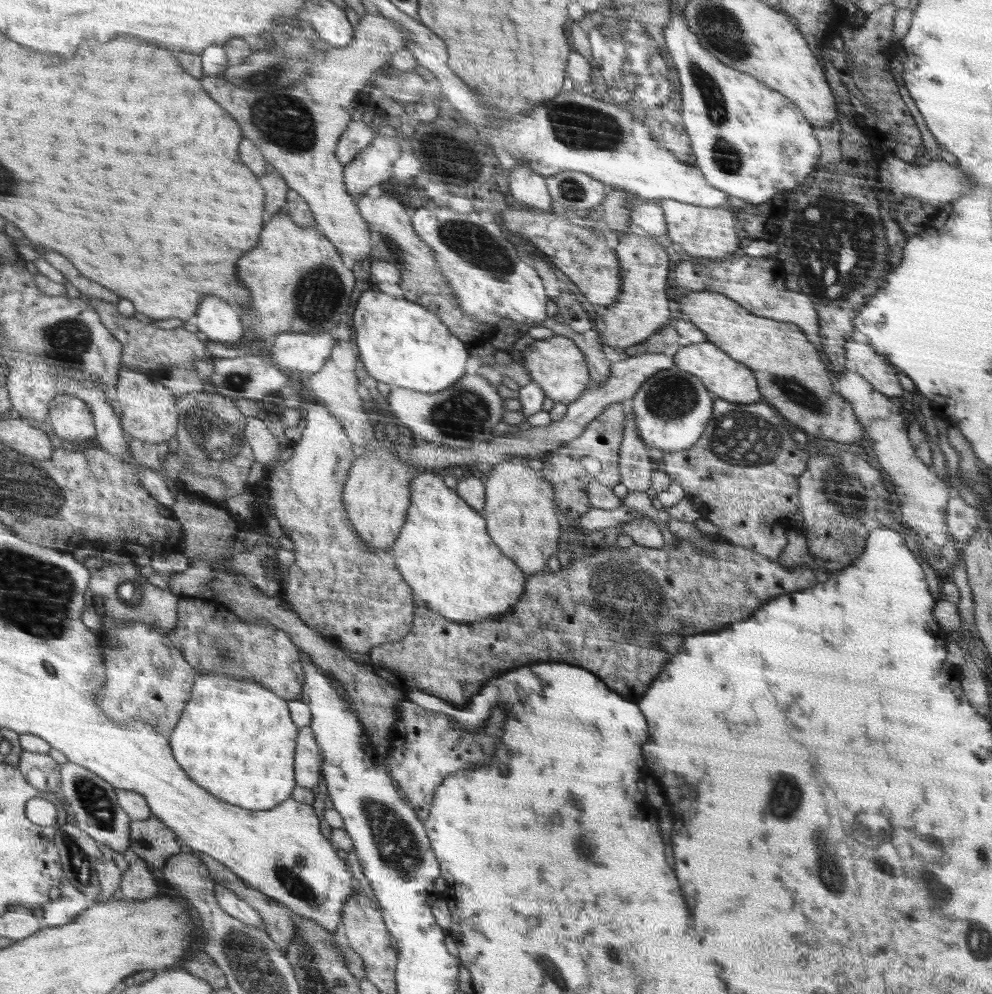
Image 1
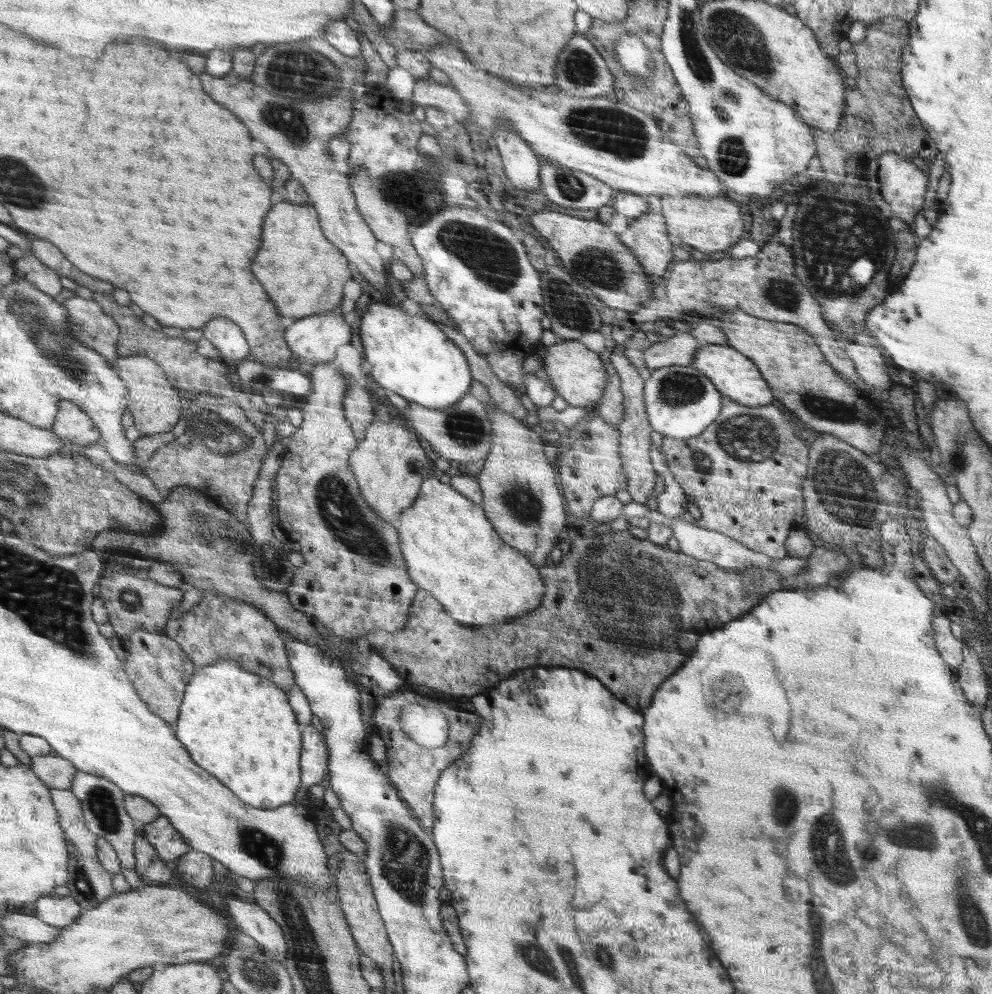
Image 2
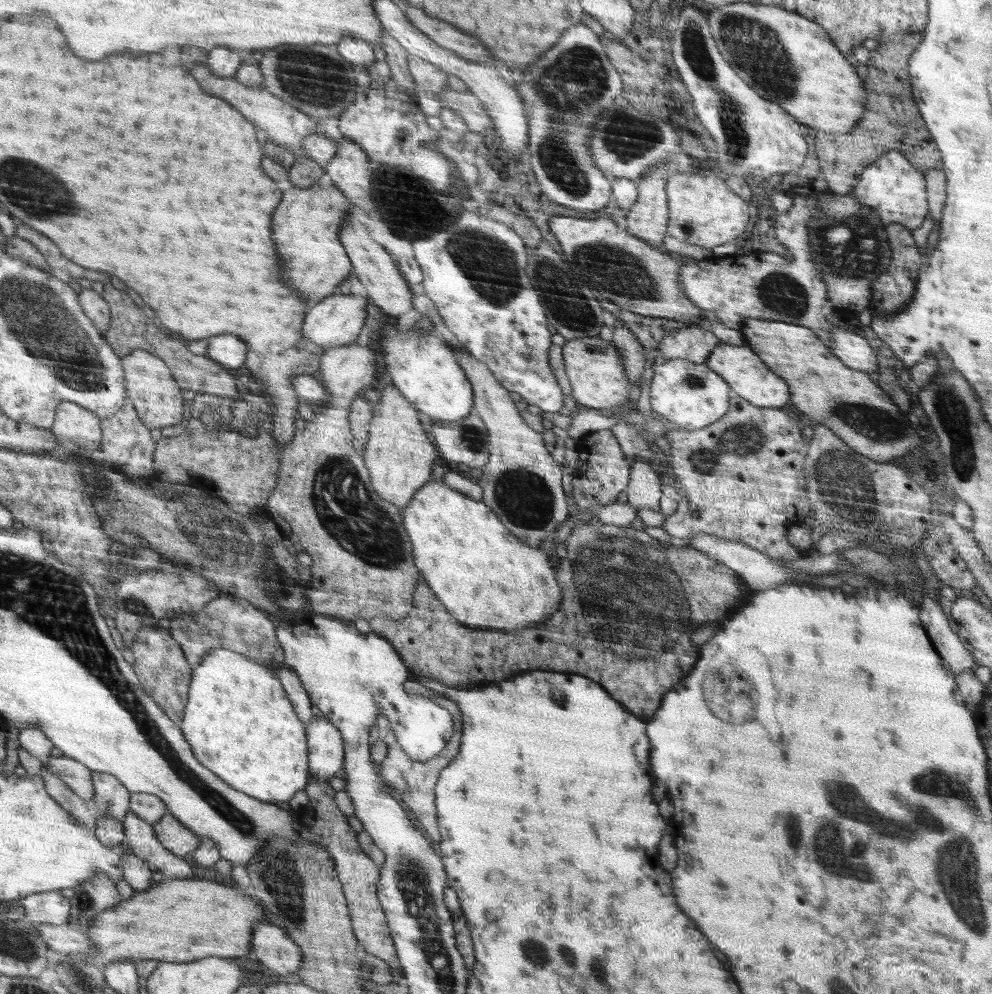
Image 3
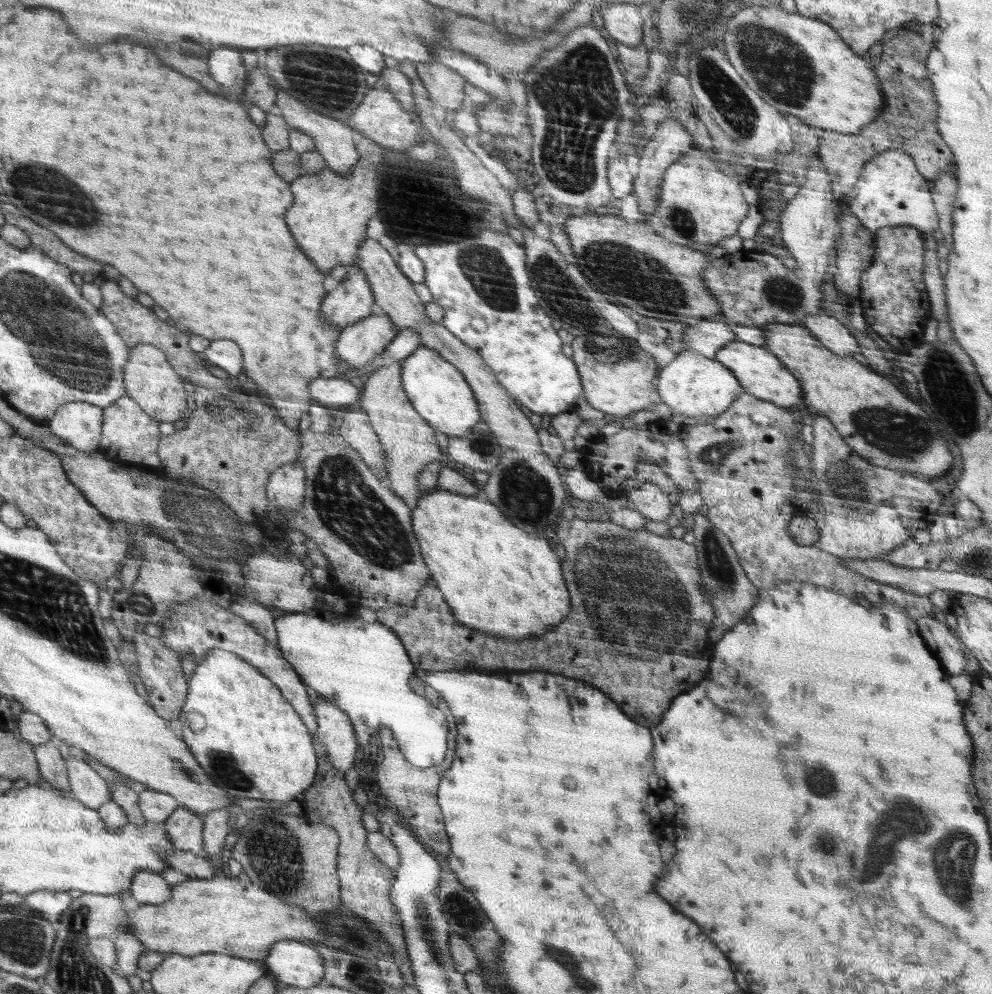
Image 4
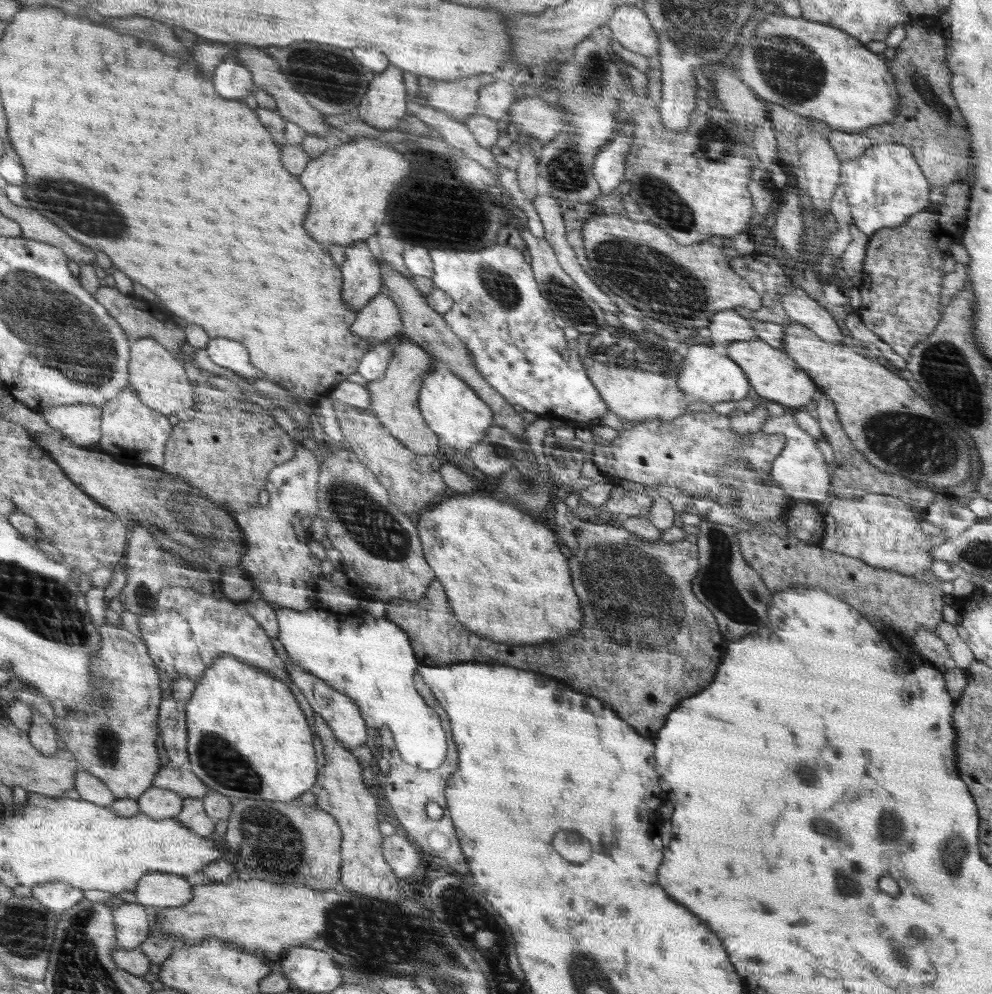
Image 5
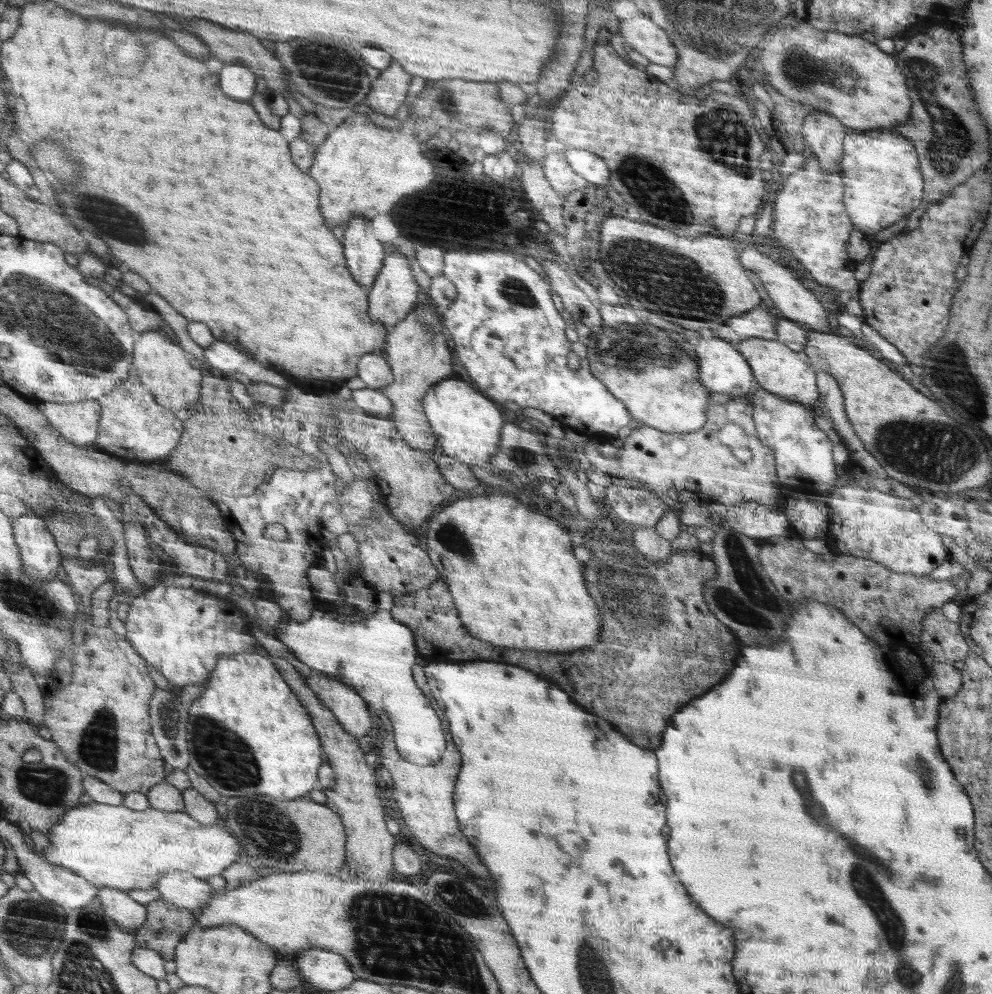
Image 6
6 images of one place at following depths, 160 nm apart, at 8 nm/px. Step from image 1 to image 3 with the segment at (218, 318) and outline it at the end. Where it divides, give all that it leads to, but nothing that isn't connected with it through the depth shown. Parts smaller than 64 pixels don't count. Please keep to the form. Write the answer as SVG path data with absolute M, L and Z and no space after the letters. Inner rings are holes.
M224 334L211 338L211 351L207 356L228 370L239 373L244 368L246 355L247 346L243 340L236 338L234 334Z

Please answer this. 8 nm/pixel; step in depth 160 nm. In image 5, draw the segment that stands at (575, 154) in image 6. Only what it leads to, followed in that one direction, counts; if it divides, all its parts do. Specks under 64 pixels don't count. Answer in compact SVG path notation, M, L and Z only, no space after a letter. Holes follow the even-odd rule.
M632 121L622 126L618 140L608 144L600 156L596 156L596 164L592 172L596 172L596 180L600 180L602 194L609 194L624 181L624 160L632 142Z

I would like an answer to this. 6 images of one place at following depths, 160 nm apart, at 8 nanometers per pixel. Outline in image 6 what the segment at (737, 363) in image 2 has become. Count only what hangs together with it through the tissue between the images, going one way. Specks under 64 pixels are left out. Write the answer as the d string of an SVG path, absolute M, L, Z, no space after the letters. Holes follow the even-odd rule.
M747 338L739 342L739 348L755 371L760 388L775 393L786 400L800 404L813 403L820 398L818 372L805 359L802 353L788 348L782 341L764 338Z

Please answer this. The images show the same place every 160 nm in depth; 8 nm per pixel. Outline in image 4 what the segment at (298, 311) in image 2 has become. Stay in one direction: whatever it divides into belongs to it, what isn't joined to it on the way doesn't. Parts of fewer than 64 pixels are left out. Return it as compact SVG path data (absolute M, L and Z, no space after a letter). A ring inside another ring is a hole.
M360 162L352 166L350 175L336 174L335 170L328 169L324 166L318 175L302 175L290 184L290 190L294 194L294 202L292 206L286 210L284 220L294 236L294 240L298 242L302 252L308 252L308 256L312 256L312 260L316 260L316 264L320 264L320 268L324 268L324 272L330 272L334 266L355 265L358 262L358 250L360 244L368 238L367 223L374 214L378 212L378 166L362 166Z

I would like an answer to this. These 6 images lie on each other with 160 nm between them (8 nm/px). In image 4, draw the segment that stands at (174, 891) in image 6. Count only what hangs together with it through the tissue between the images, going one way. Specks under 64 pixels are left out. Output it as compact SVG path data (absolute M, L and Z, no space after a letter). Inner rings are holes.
M147 870L135 876L131 892L140 903L162 904L172 898L173 888L160 872Z

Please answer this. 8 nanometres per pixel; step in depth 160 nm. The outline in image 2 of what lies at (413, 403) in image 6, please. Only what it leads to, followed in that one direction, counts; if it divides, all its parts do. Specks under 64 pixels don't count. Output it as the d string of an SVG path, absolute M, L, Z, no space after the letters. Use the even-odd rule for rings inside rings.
M400 412L393 414L390 421L371 423L364 441L359 442L360 448L351 452L359 488L364 488L371 509L392 525L397 525L402 512L413 505L422 490L424 478L428 478L430 472L426 450L420 446L416 436L408 432L404 423L406 421Z

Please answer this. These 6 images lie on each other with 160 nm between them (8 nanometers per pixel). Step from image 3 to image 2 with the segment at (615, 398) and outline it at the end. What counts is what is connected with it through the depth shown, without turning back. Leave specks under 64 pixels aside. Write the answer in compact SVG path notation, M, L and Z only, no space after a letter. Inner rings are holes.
M559 340L555 345L545 347L542 358L544 370L550 378L552 386L568 405L586 408L595 407L606 394L608 388L608 372L599 353L589 349L577 340Z

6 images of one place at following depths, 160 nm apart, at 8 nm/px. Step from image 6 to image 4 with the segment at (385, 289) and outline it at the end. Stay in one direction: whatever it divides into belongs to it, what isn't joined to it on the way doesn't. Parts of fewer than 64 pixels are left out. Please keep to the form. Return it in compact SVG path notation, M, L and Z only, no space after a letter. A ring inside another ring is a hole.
M386 313L367 316L351 327L344 328L336 344L336 353L344 361L347 361L347 364L351 365L351 370L347 373L347 377L359 375L361 368L366 367L370 361L375 360L378 355L387 350L387 346L398 332L399 330L396 328L394 321Z

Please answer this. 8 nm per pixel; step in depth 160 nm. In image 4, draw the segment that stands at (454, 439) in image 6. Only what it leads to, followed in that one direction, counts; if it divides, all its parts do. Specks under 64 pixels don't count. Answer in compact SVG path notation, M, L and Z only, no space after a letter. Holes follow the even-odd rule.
M419 346L403 360L402 381L406 395L411 399L416 412L420 413L432 428L448 436L470 435L472 428L482 422L478 398L474 398L471 385L451 361L444 360L431 348Z

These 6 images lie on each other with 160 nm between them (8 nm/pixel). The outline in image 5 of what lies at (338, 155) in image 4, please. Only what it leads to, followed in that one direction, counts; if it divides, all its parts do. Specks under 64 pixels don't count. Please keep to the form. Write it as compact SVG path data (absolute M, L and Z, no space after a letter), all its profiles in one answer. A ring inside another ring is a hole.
M248 44L238 45L238 54L234 54L234 57L238 58L241 64L251 72L256 89L265 90L270 93L270 96L276 101L277 113L285 121L300 125L307 134L315 134L322 138L328 136L328 123L324 121L324 114L321 113L319 109L312 108L309 96L294 87L292 81L282 74L279 64L276 64L276 62L264 52L264 48L260 49L255 46L248 46Z

